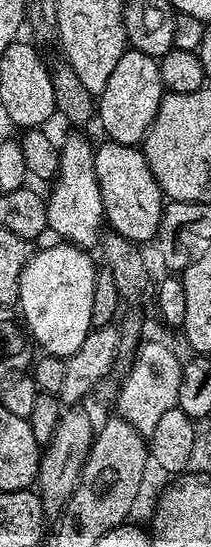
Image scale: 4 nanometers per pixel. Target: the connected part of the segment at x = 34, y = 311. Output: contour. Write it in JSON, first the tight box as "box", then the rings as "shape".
{"box":[17,240,96,358],"shape":[[[61,240],[55,246],[35,249],[20,276],[17,309],[29,337],[38,341],[39,351],[57,358],[71,358],[92,329],[93,282],[96,265],[87,251]]]}

